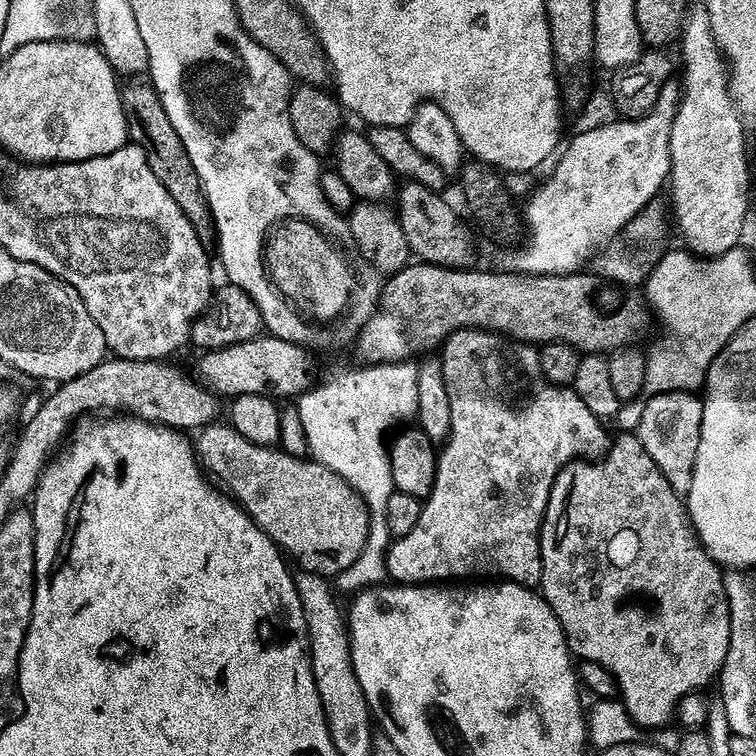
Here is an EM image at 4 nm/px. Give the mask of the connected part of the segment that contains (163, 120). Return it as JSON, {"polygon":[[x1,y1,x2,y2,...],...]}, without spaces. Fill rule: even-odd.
{"polygon":[[132,78,120,84,120,101,128,123,128,138,131,143,139,144,148,153,150,170,154,170,154,178,166,186,170,198,178,202,178,210,186,214,190,226,194,226,194,234,208,250,216,242,216,223,208,205,202,182,194,170,194,162,190,162,190,154,186,154,186,146,182,146,182,138,178,138,178,130,170,126,170,118,166,118,166,110,162,106,160,96,151,83,144,78]]}

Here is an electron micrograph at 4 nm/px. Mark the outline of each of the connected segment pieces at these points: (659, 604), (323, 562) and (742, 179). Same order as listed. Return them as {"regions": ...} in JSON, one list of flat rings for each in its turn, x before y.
{"regions":[[[620,432,617,437,599,458,572,460,566,466,562,466,562,470,558,470,548,495,544,520,540,523,538,588,544,601,554,610,564,631,564,637,568,639,568,647,573,657,606,666,606,670,614,674,618,696,624,708,641,729,648,730,662,727,671,716,673,719,677,715,682,697,689,696,691,692,704,690,711,680,713,683,719,677,726,662,726,654,730,650,730,606,721,569,709,560,708,551,697,541,696,534,692,531,692,521,688,519,685,501,672,489,670,482,666,482,662,470,654,466,654,458,646,454,646,446,642,446,639,435]],[[227,422,205,424,195,436,194,451,201,469,209,477,217,476,224,483,223,491,239,502,250,519,276,543,281,553,289,557,292,555,303,571,335,578,362,554,368,536,368,508,364,499,342,477,334,474,334,470,317,464,311,458,292,456,279,446,250,442]],[[693,7,687,13,679,44,680,52,684,55,684,80,680,105,670,134,670,188,672,184,672,204,676,207,674,218,680,222,681,230,705,252,703,255,711,258,737,247,741,243,740,235,744,232,744,219,748,216,748,156,744,153,746,124,732,98,730,68,710,28,706,7]]]}

